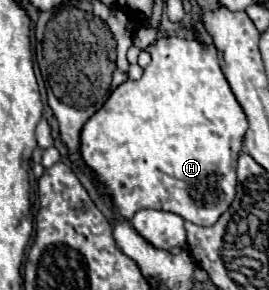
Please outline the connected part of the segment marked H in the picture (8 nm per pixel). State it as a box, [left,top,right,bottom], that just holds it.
[80,36,248,226]

